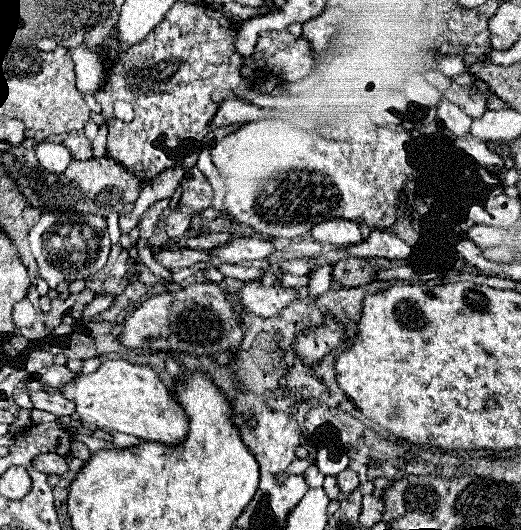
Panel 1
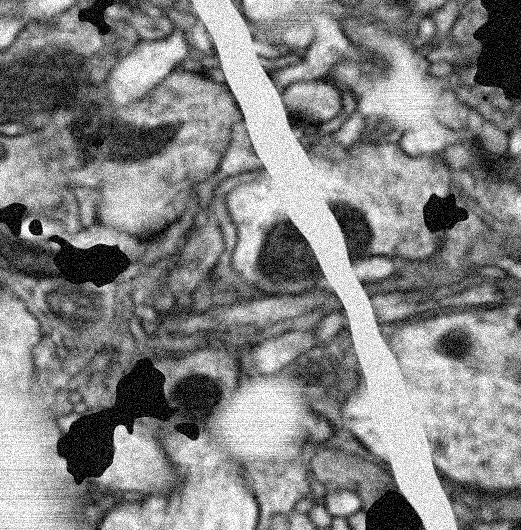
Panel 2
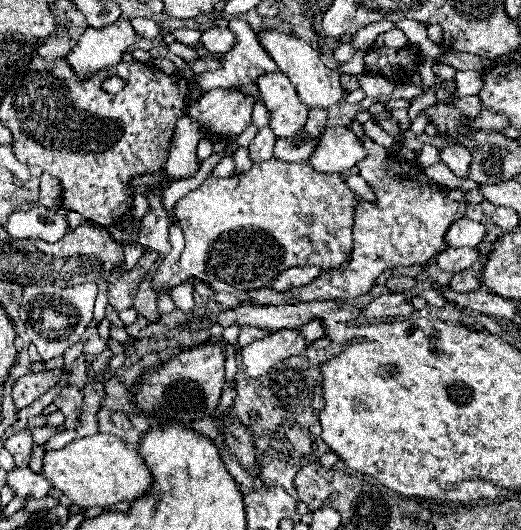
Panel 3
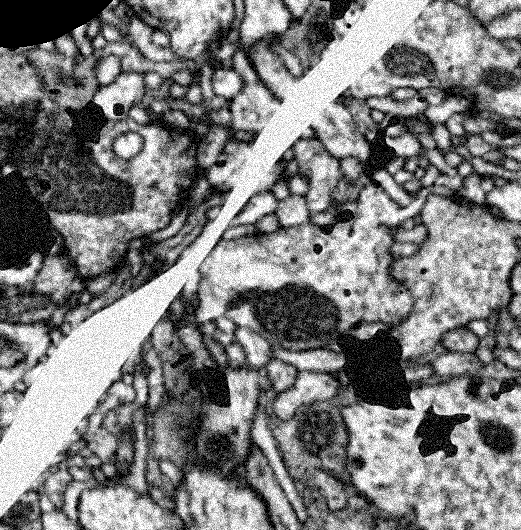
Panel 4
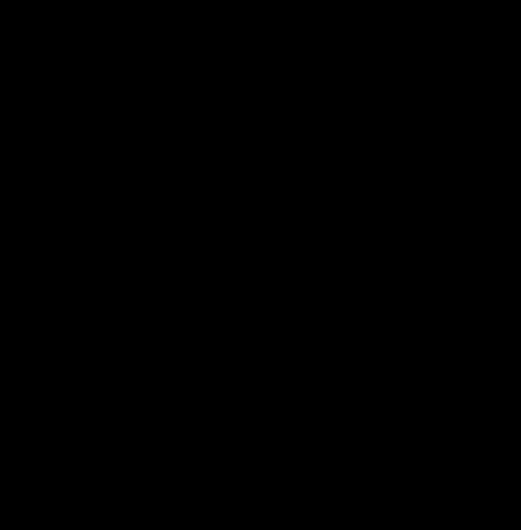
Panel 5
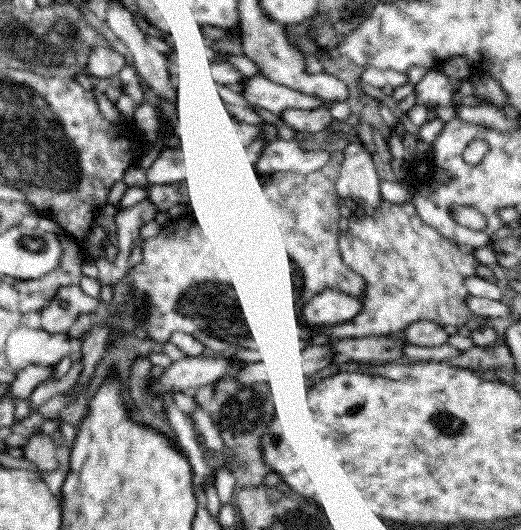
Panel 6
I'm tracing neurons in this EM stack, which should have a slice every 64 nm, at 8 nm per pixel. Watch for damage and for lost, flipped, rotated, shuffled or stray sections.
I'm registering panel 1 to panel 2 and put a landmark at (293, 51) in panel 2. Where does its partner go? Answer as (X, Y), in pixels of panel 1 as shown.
(269, 0)

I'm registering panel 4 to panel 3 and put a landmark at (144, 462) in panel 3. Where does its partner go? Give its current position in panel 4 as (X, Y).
(186, 520)

